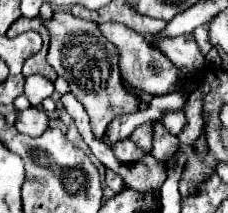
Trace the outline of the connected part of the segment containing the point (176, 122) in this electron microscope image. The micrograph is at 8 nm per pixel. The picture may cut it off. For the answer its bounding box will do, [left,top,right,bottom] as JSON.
[162,108,186,132]

